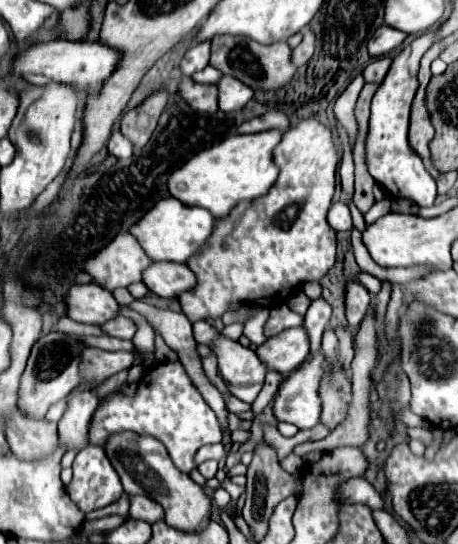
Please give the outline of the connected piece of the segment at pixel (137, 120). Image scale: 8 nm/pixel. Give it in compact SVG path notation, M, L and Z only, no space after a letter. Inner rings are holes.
M156 92L148 100L144 100L138 108L130 110L122 118L120 130L132 142L134 154L138 154L146 146L146 142L150 140L152 132L156 130L158 116L166 108L166 102L168 102L168 94L166 92Z

